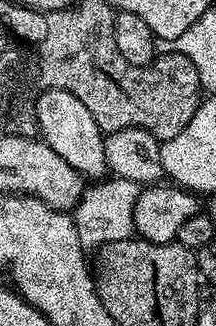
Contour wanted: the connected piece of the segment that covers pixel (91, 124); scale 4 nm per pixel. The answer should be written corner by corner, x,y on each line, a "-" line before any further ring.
54,88
47,90
37,99
35,114
40,139
51,146
51,150
55,150
55,154
59,154
59,158
63,158
67,166
75,166
75,170
86,178
101,178
106,175
105,136
95,118
91,118
91,110
87,110
87,106
83,106
83,102
75,98
75,94

